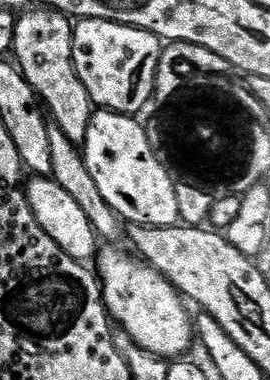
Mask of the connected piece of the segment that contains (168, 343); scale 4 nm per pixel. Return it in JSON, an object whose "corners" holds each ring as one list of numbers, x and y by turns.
{"corners":[[117,246,100,249,95,260,95,272,100,279,108,315,139,347,162,358,181,358,188,353,185,351,193,342,195,344,195,324,185,309,186,301,167,277,136,255,128,256,127,253,120,252]]}

